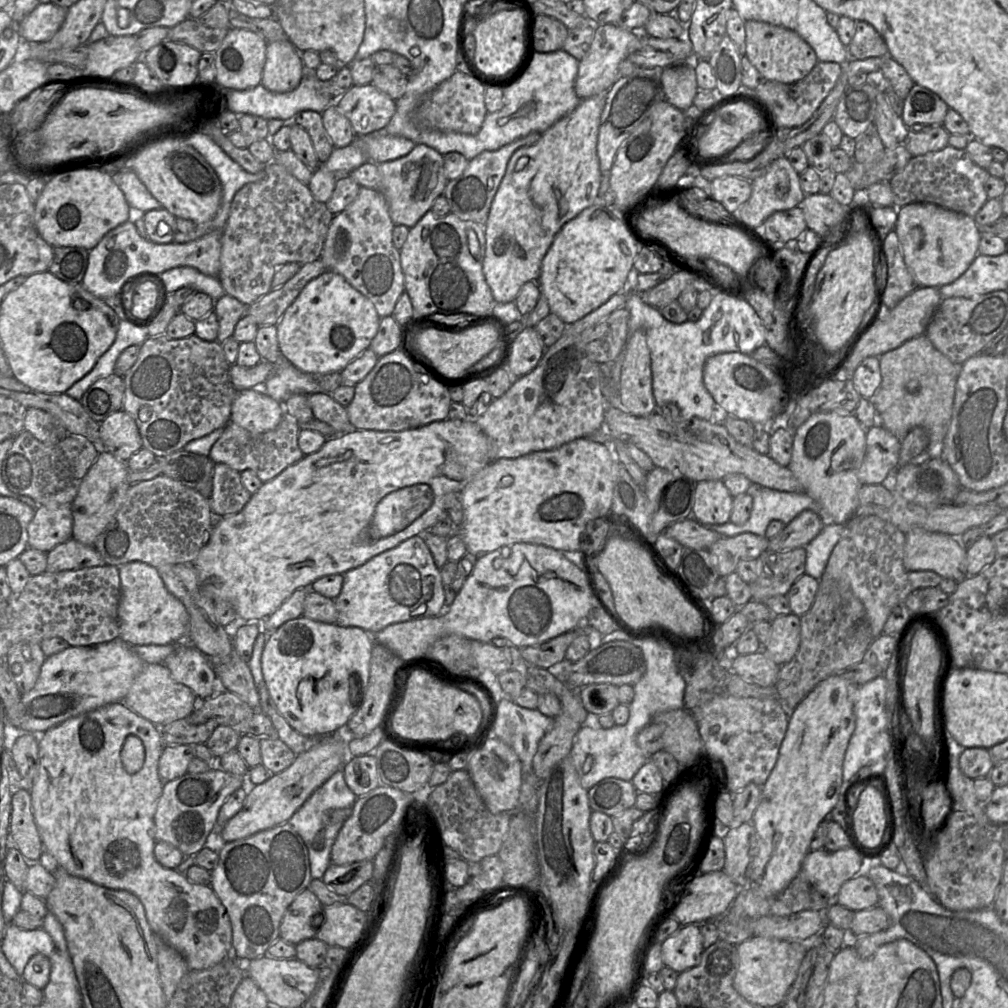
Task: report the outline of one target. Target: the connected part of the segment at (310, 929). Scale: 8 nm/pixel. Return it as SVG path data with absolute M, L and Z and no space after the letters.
M309 888L304 889L281 920L280 938L295 945L305 939L316 938L318 927L313 927L313 917L319 912L323 912L321 901Z

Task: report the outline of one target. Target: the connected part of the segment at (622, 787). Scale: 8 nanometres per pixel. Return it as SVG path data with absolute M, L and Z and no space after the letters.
M605 778L588 790L588 799L592 811L615 817L635 806L637 794L631 781Z

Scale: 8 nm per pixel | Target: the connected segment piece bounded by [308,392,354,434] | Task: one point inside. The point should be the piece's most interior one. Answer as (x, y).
(325, 408)

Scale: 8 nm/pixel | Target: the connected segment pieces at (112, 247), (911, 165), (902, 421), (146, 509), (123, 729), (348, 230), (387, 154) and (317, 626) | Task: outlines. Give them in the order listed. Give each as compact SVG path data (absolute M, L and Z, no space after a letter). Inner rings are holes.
M126 221L106 233L100 242L89 251L88 265L81 284L95 297L105 299L117 295L126 279L145 270L160 274L175 267L189 266L205 275L218 278L221 236L221 230L214 230L188 243L156 244L141 237L135 224Z
M947 145L938 151L913 156L889 183L896 208L913 202L928 202L974 217L988 199L984 184L989 176L986 169L971 160L965 149Z
M925 334L914 337L904 342L900 347L882 354L881 356L879 356L879 364L880 364L881 377L882 377L881 385L878 388L878 390L875 392L875 394L868 400L870 400L873 403L877 413L881 417L882 427L890 431L892 434L898 437L901 441L913 428L923 427L928 431L928 434L929 434L929 445L926 448L926 451L931 456L932 451L934 451L936 448L941 447L941 452L942 452L942 444L948 432L948 429L950 426L950 420L952 417L954 397L955 397L955 391L956 391L956 383L957 383L958 376L960 374L961 365L957 365L953 363L948 357L946 357L939 350L937 350Z
M161 474L130 485L122 506L93 546L108 565L119 567L140 561L158 568L165 564L193 563L209 541L212 529L209 499Z
M116 702L69 718L37 738L38 772L33 784L25 787L31 793L34 820L47 856L72 876L137 896L154 934L184 957L189 970L205 970L231 956L230 918L213 889L192 883L176 869L164 868L154 857L154 815L164 785L158 764L166 747L156 726L122 702ZM129 735L138 737L145 749L143 767L135 774L127 773L121 761L122 746Z
M360 187L355 200L342 212L334 215L320 255L320 260L326 269L342 275L352 287L366 296L373 303L381 318L393 314L397 300L405 291L400 252L392 241L394 226L384 195L380 191Z
M369 134L357 137L363 137L363 140L366 142L366 153L368 154L368 159L376 164L401 158L409 154L416 145L414 142L404 137L386 134Z
M304 616L289 620L272 632L263 649L262 672L268 692L287 723L305 736L326 736L344 731L349 719L360 706L367 687L374 645L373 636L361 628L327 624ZM352 674L361 677L359 691L358 685L350 687Z

